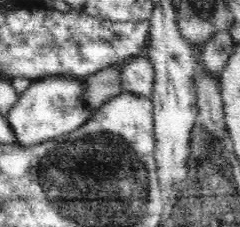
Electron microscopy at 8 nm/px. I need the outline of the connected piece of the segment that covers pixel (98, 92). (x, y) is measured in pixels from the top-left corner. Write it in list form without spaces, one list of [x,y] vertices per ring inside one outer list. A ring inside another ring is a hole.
[[[118,66],[101,69],[101,71],[84,76],[82,79],[83,86],[86,88],[85,101],[90,108],[101,107],[124,93],[123,84],[119,79]]]

